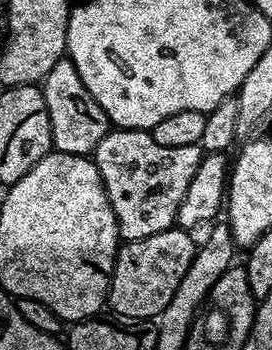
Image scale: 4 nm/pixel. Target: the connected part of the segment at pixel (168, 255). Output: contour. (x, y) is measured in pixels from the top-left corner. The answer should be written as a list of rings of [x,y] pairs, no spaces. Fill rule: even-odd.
[[[169,229],[162,233],[154,233],[154,237],[142,237],[141,239],[133,239],[125,242],[116,253],[116,264],[112,270],[112,283],[108,286],[108,297],[106,300],[107,306],[109,308],[112,306],[113,309],[116,310],[113,312],[115,312],[117,316],[125,319],[143,319],[145,321],[155,320],[156,316],[160,313],[160,308],[170,305],[170,297],[174,297],[174,293],[178,289],[182,277],[186,277],[186,269],[190,269],[190,261],[195,257],[198,246],[197,240],[194,241],[192,238],[193,236],[183,229]]]

